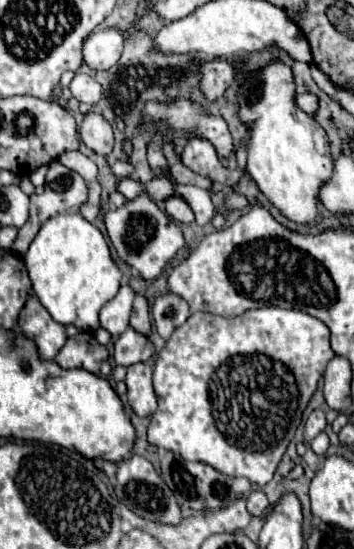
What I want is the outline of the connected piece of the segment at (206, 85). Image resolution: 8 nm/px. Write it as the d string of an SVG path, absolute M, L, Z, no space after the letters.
M212 59L200 61L198 71L200 71L200 91L210 103L214 103L234 83L238 67L228 59Z

